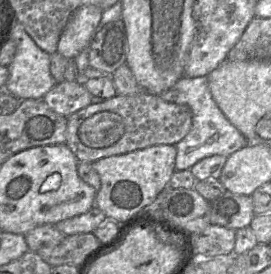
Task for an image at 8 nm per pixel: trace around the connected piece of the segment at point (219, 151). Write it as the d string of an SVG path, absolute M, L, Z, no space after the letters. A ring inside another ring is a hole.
M183 76L173 88L178 91L175 103L187 105L192 112L192 126L189 133L175 145L177 150L176 171L189 170L200 160L213 155L228 157L248 145L246 138L230 123L217 106L211 95L206 76L196 78Z

